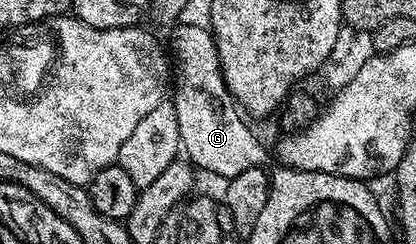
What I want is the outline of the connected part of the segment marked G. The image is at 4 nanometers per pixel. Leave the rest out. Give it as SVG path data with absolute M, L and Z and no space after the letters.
M180 22L175 26L167 46L173 61L173 82L176 82L171 101L177 110L180 147L184 155L196 169L211 172L222 180L264 165L267 152L245 124L246 119L224 82L215 37L210 29Z

